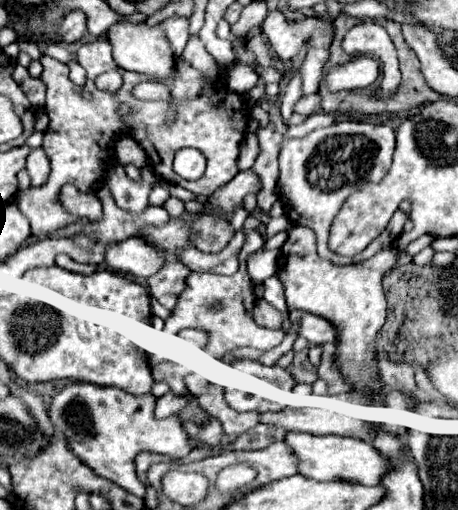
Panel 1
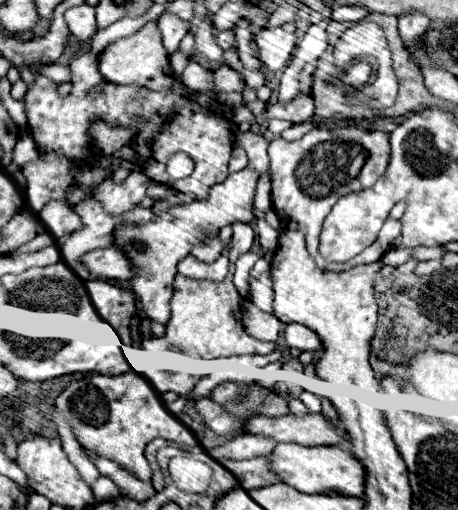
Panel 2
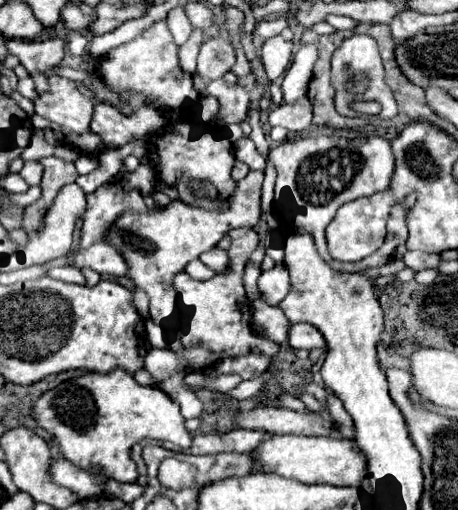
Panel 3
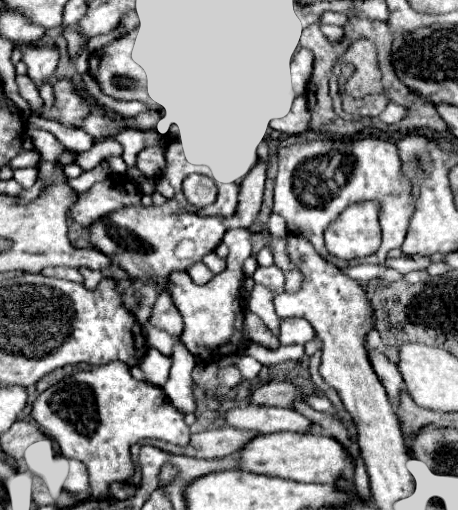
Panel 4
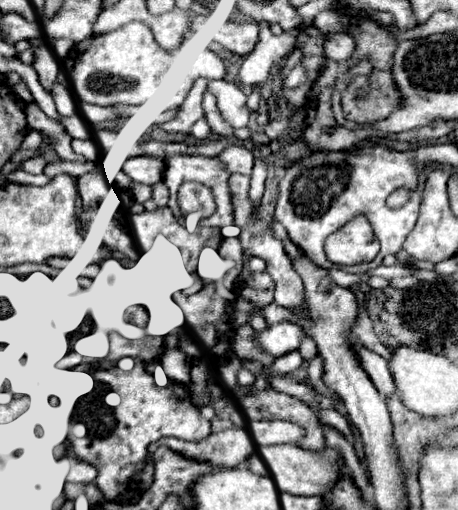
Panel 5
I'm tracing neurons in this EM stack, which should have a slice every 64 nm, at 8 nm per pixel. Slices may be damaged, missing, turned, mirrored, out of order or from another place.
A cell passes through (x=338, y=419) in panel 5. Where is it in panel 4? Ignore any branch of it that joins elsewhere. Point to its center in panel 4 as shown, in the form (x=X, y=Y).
(x=320, y=403)

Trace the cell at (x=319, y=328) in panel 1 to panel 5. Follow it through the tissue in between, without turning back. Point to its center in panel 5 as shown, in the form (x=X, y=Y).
(x=280, y=339)

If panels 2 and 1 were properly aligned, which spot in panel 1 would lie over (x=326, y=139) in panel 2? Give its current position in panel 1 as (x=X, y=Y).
(x=332, y=134)

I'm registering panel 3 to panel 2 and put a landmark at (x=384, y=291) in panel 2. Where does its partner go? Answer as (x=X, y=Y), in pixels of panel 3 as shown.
(x=392, y=296)

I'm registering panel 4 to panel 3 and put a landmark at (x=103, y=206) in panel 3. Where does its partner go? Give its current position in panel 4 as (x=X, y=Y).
(x=101, y=208)

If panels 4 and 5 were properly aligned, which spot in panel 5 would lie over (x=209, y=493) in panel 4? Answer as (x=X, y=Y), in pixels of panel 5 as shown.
(x=232, y=493)

